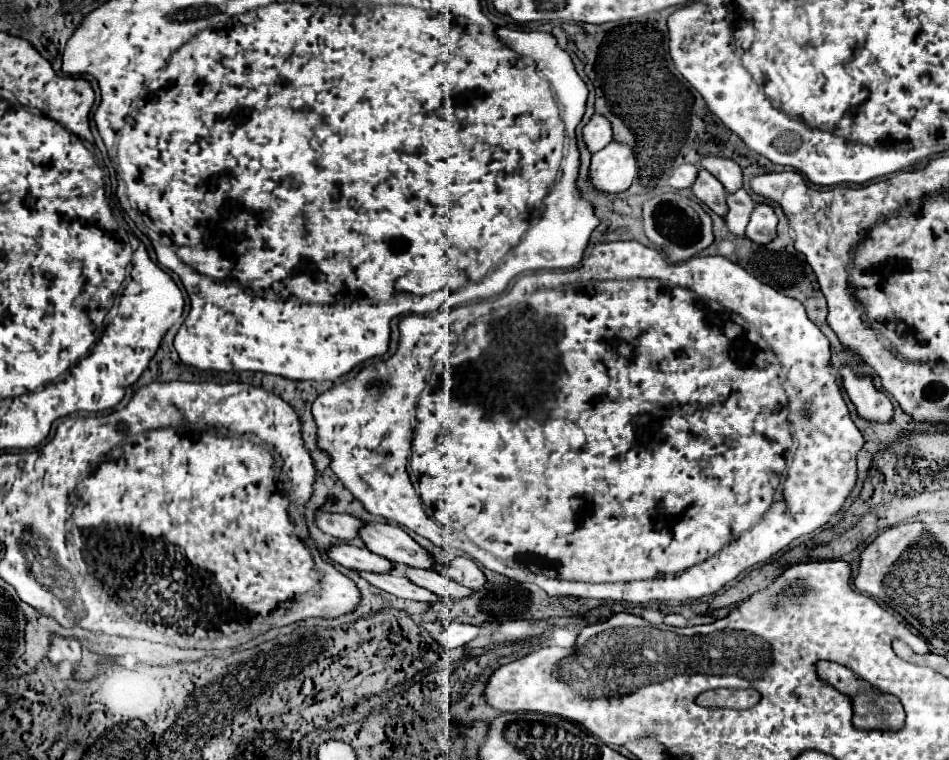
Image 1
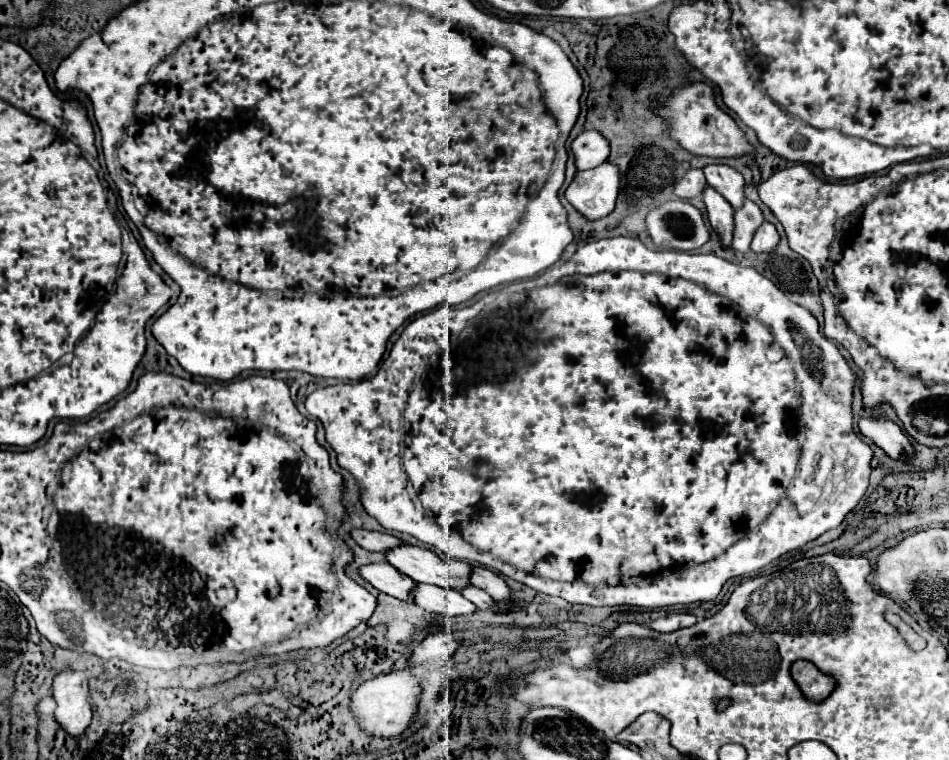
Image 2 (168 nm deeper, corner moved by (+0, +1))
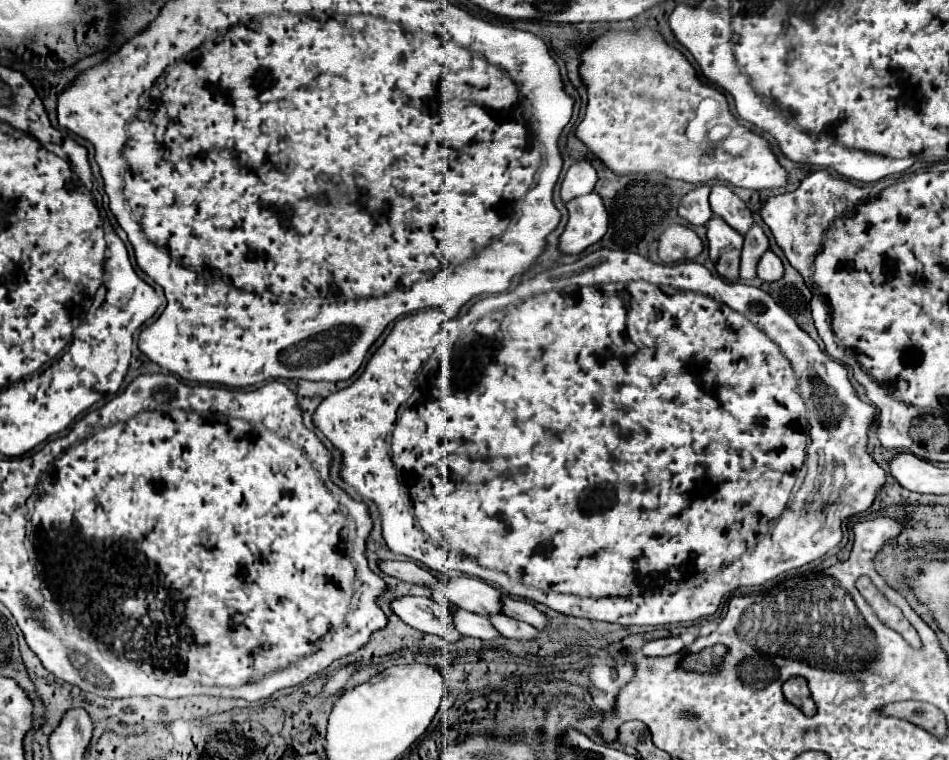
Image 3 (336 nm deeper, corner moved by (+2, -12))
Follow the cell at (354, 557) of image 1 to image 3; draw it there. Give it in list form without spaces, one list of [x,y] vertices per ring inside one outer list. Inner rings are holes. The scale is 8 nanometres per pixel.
[[[404,595],[390,603],[390,609],[410,627],[422,633],[436,633],[444,637],[448,643],[458,641],[462,635],[454,629],[454,621],[450,619],[450,611],[440,607],[430,597]]]

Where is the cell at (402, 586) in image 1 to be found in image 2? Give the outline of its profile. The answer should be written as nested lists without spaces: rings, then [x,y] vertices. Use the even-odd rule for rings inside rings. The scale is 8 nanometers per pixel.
[[[418,584],[418,586],[420,590],[416,590],[414,602],[430,614],[456,618],[456,616],[466,616],[478,610],[470,600],[466,600],[456,590],[444,590],[440,586],[428,586],[428,584]]]

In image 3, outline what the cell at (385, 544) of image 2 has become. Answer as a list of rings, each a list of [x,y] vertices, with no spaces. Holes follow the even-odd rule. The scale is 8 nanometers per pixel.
[[[380,561],[380,565],[386,575],[392,575],[396,579],[402,579],[402,581],[408,581],[414,585],[424,587],[424,585],[438,581],[430,571],[426,571],[424,567],[420,567],[412,561]]]

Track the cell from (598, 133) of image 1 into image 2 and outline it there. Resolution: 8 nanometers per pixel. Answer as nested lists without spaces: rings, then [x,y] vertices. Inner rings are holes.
[[[586,130],[582,132],[574,142],[572,142],[572,152],[576,158],[576,170],[590,170],[606,162],[610,150],[608,150],[608,140],[596,132],[596,130]]]

